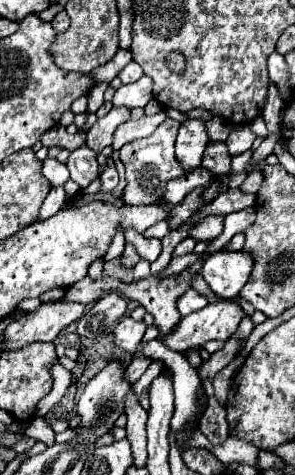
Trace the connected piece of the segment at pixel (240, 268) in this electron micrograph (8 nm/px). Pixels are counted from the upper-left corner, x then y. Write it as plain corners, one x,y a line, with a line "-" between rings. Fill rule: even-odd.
233,251
233,253
217,253
211,255
201,269
207,285
221,299
233,299
239,295
243,285
247,283
253,269
253,261
249,253

